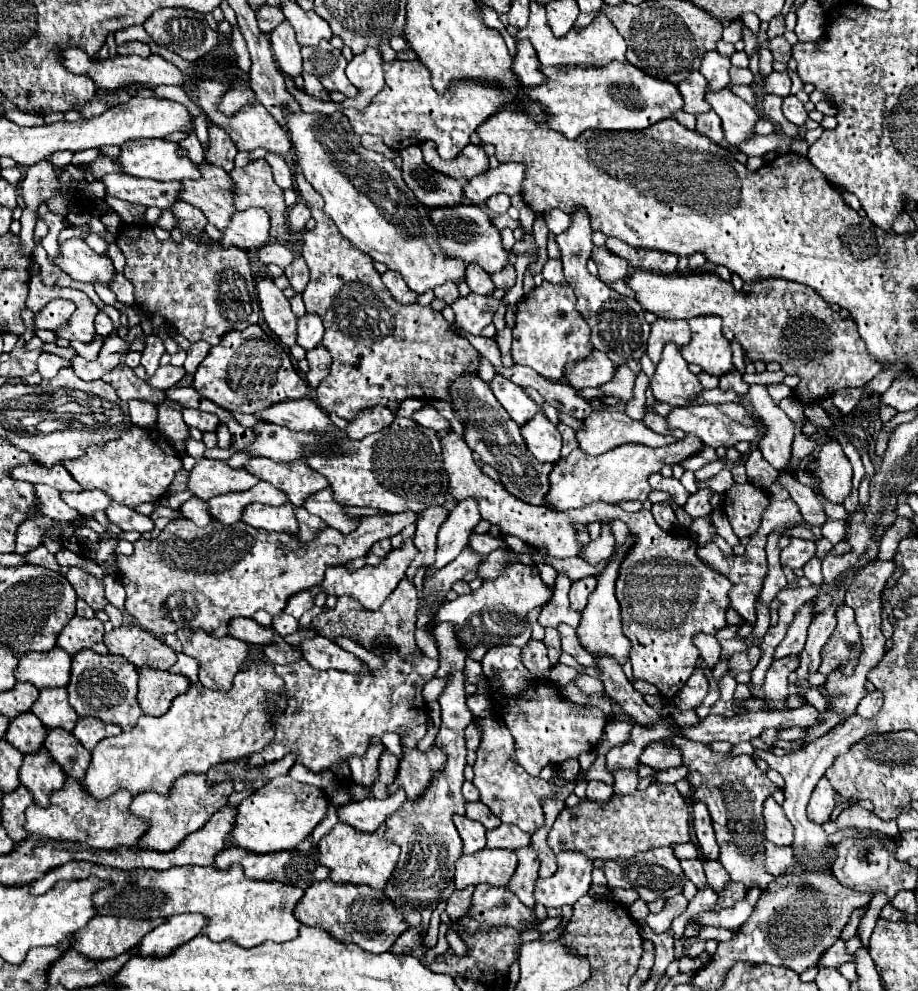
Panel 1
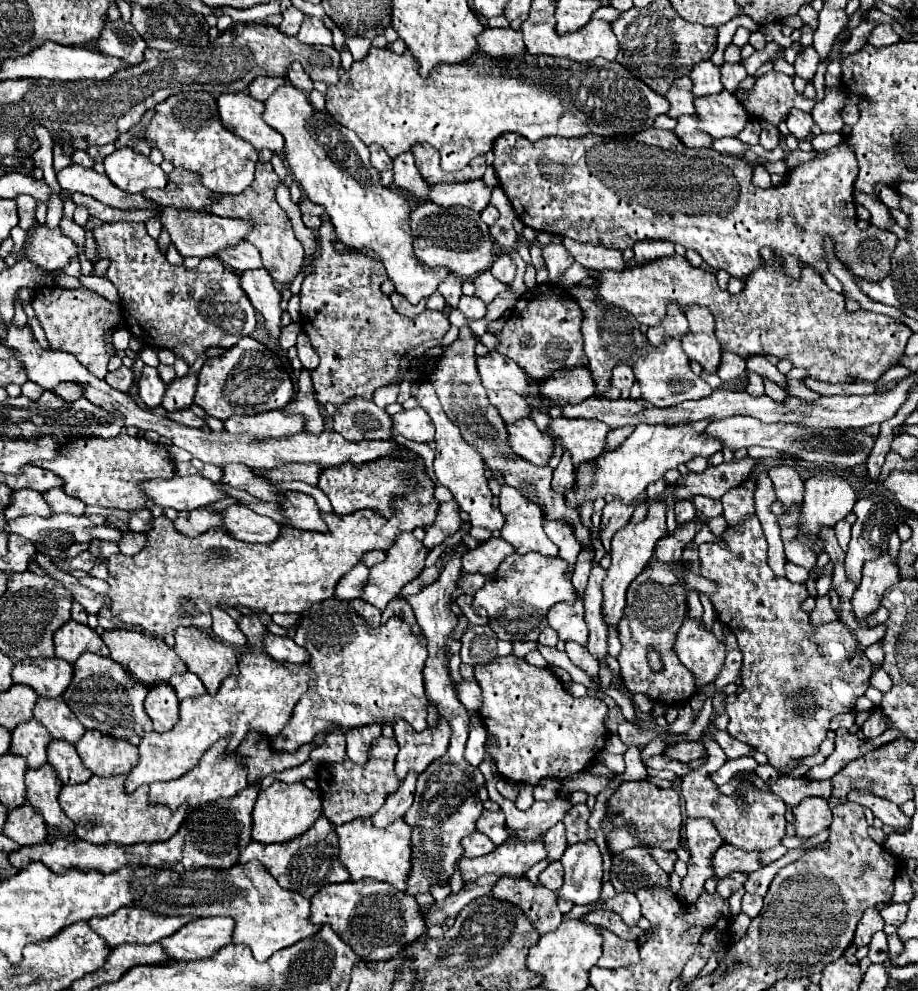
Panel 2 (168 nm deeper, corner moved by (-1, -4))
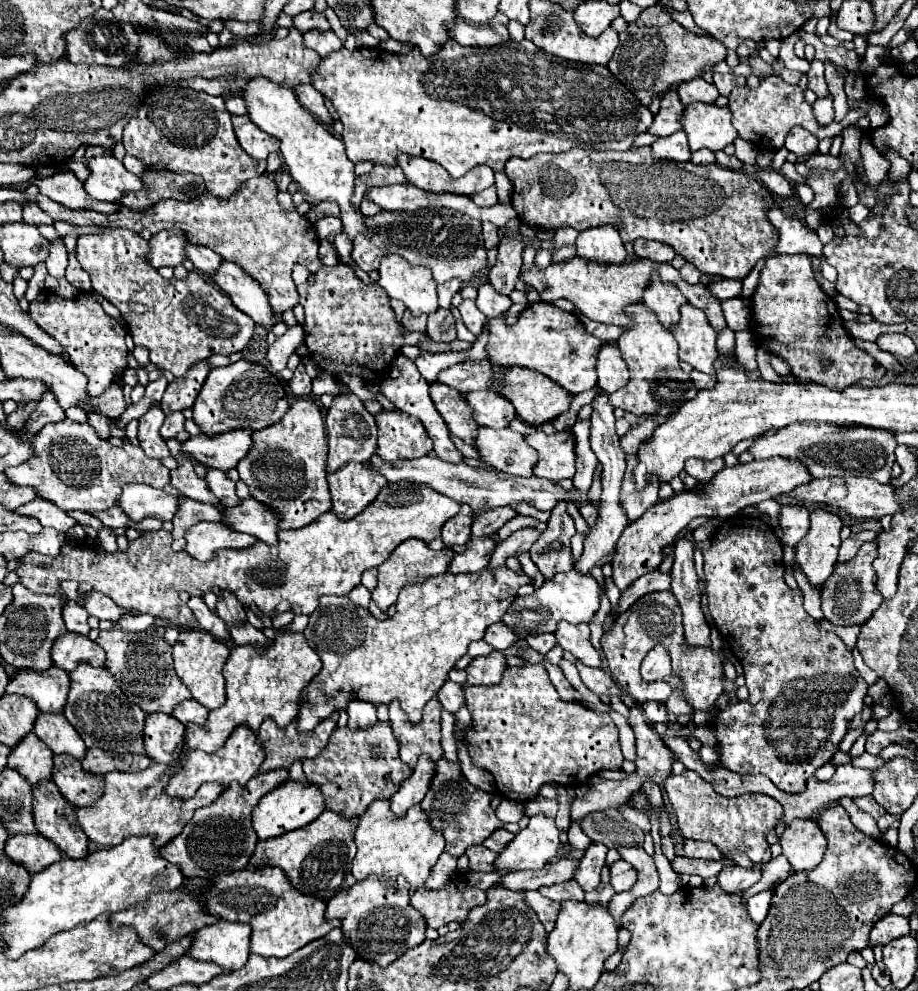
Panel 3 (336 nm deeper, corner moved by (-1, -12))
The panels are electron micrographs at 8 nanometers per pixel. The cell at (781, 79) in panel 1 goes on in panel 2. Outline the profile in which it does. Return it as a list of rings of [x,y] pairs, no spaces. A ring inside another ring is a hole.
[[[769,71],[759,77],[755,81],[755,87],[747,95],[741,95],[741,91],[737,91],[737,97],[745,103],[751,115],[763,117],[773,125],[785,119],[791,107],[797,107],[807,113],[813,109],[813,100],[795,93],[793,79],[777,71]]]

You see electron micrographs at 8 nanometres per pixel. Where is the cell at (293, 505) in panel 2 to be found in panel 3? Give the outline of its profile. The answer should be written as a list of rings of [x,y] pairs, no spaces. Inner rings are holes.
[[[247,497],[239,505],[223,511],[221,523],[223,521],[231,529],[253,535],[255,539],[259,539],[263,543],[269,543],[269,545],[277,543],[279,515],[275,511],[271,511],[267,505],[257,503],[253,497]]]

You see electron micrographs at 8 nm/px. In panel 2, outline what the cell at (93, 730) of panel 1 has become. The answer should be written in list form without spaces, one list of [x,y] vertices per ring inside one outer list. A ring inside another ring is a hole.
[[[85,731],[75,749],[95,775],[127,775],[139,759],[135,745],[111,739],[101,731]]]

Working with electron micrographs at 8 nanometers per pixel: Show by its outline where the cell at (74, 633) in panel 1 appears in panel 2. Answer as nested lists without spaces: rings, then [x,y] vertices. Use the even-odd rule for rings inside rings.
[[[71,619],[67,625],[63,625],[55,633],[55,655],[59,659],[75,663],[77,657],[85,651],[97,653],[101,657],[109,657],[109,649],[103,643],[101,635],[95,629],[91,629],[89,625],[75,623]]]

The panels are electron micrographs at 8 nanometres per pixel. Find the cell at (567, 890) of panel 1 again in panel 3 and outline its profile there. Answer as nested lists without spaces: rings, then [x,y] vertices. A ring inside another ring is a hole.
[[[591,843],[581,859],[579,869],[575,871],[575,881],[581,885],[585,893],[597,889],[601,881],[599,873],[601,873],[601,867],[605,865],[605,853],[607,853],[607,847],[603,843]]]

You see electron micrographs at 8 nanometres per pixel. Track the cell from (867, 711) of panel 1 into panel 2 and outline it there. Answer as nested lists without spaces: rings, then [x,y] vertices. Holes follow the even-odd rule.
[[[873,707],[873,709],[871,709],[871,717],[863,723],[861,731],[863,731],[863,735],[869,739],[869,737],[877,737],[877,735],[881,735],[881,733],[885,731],[885,727],[887,727],[887,725],[885,725],[881,707]]]

